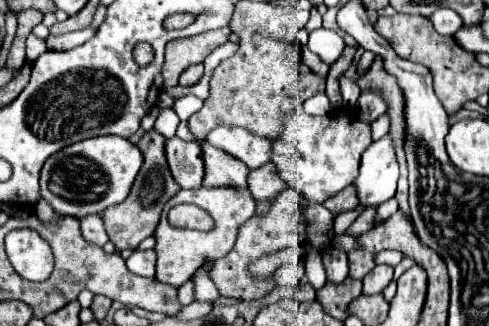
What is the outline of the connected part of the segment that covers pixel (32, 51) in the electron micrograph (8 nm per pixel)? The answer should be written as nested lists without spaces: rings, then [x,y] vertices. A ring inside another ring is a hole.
[[[29,33],[29,37],[27,37],[27,61],[33,63],[33,61],[35,61],[39,55],[43,55],[45,51],[47,51],[45,41],[39,39],[39,37],[35,37],[33,33]]]

